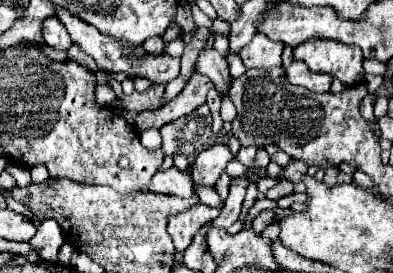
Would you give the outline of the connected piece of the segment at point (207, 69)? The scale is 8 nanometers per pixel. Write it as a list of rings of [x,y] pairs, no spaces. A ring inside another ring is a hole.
[[[214,48],[202,50],[202,56],[198,56],[196,62],[194,62],[194,68],[196,68],[200,74],[208,76],[208,78],[214,82],[214,86],[216,86],[218,92],[226,92],[226,90],[228,90],[228,84],[230,84],[230,80],[232,80],[232,78],[230,78],[230,70],[228,70],[228,62],[226,62],[226,58],[224,58],[220,52],[216,52]]]

